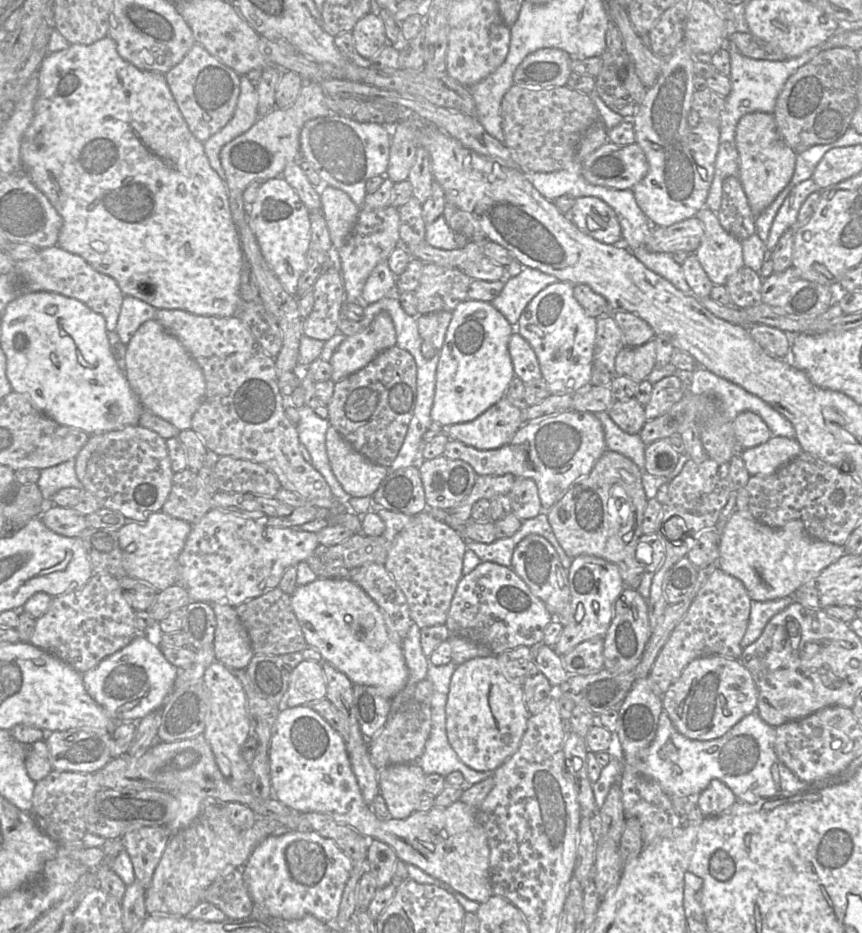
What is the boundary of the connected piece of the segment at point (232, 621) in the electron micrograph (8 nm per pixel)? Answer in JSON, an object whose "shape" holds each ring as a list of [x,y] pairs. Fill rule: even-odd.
{"shape":[[[212,603],[216,618],[213,647],[216,661],[230,670],[245,669],[254,652],[246,629],[235,608],[222,603]]]}

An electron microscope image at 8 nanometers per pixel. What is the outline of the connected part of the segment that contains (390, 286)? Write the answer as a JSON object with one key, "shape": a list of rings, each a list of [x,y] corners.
{"shape":[[[388,262],[378,264],[369,275],[361,295],[364,305],[378,302],[396,292],[397,277]]]}

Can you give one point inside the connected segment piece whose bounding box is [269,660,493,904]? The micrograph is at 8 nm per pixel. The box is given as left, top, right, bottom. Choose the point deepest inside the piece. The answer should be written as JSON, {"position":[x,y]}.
{"position":[310,771]}

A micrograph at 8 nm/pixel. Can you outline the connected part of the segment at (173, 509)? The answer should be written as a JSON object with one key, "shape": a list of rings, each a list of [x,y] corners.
{"shape":[[[186,468],[173,474],[172,488],[161,511],[195,524],[212,509],[211,497],[197,473]]]}

